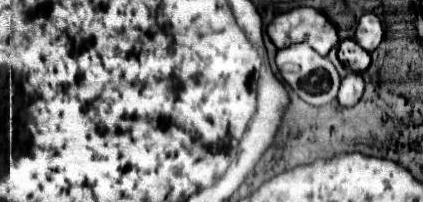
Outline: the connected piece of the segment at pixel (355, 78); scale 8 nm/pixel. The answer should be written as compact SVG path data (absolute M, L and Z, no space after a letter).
M349 72L343 80L341 80L341 88L339 88L339 104L341 106L353 106L355 102L359 102L363 94L363 78L359 72Z

